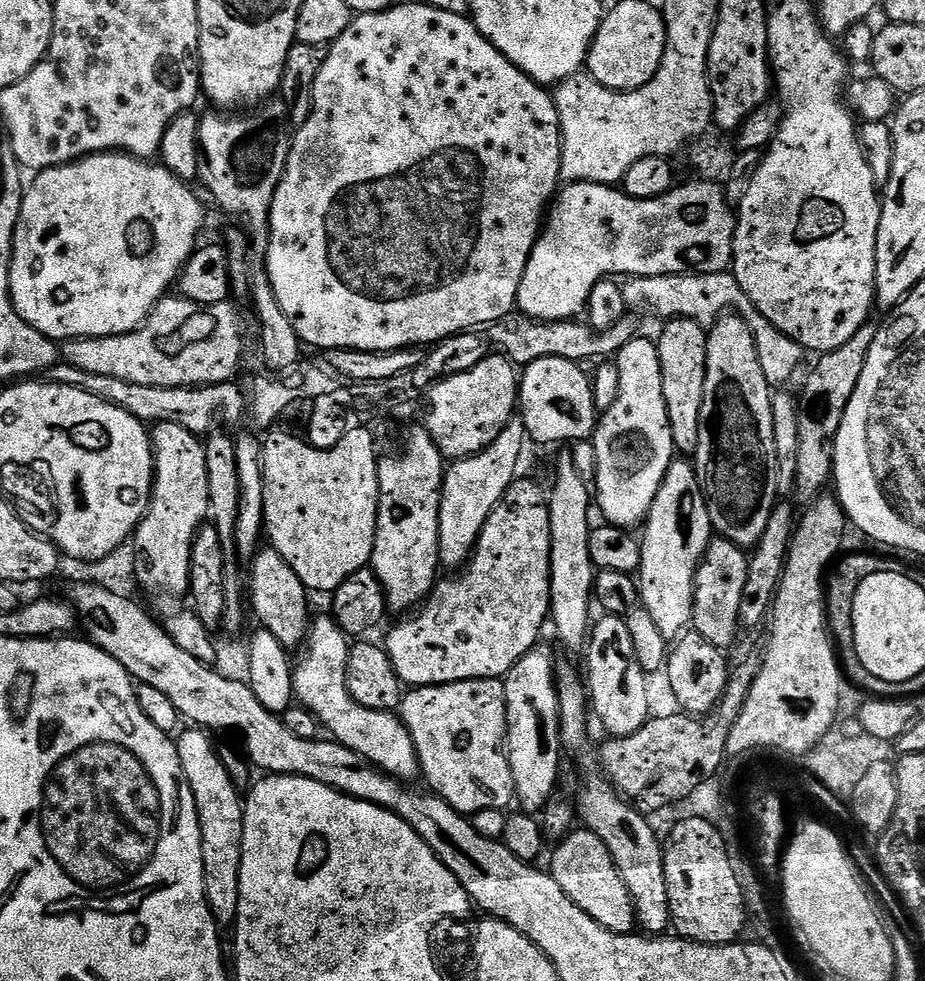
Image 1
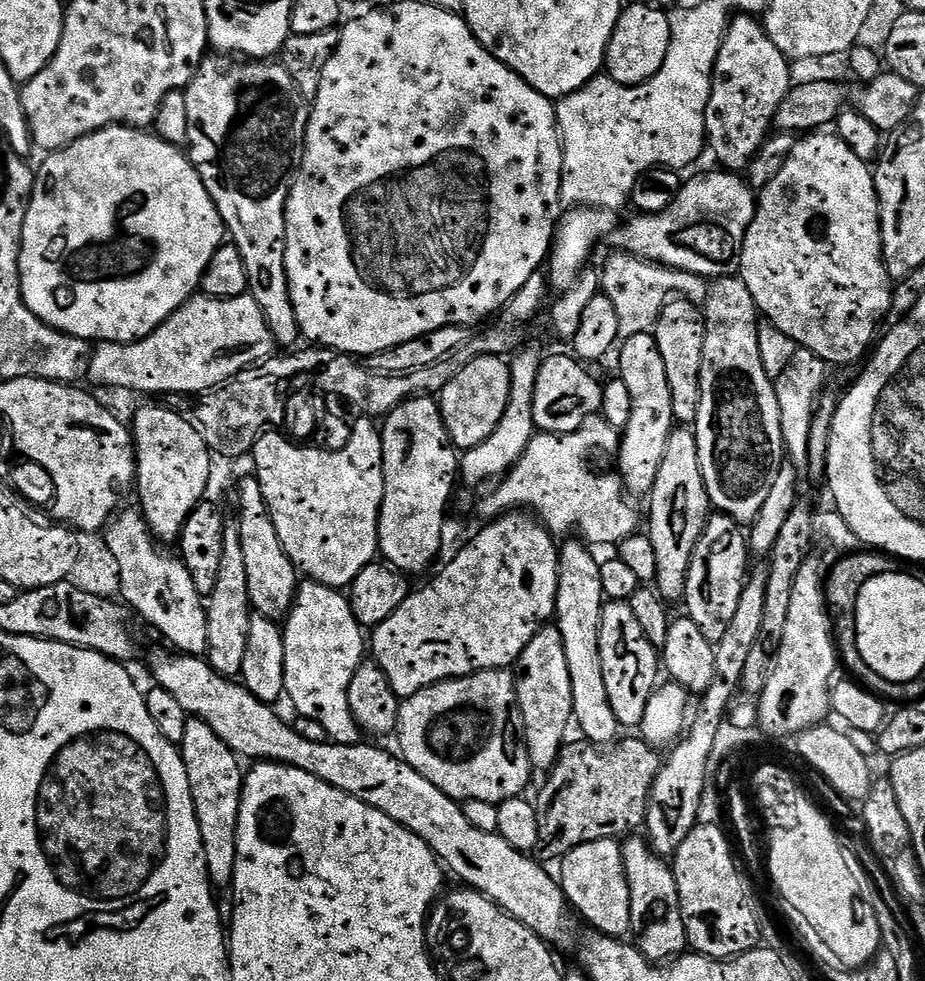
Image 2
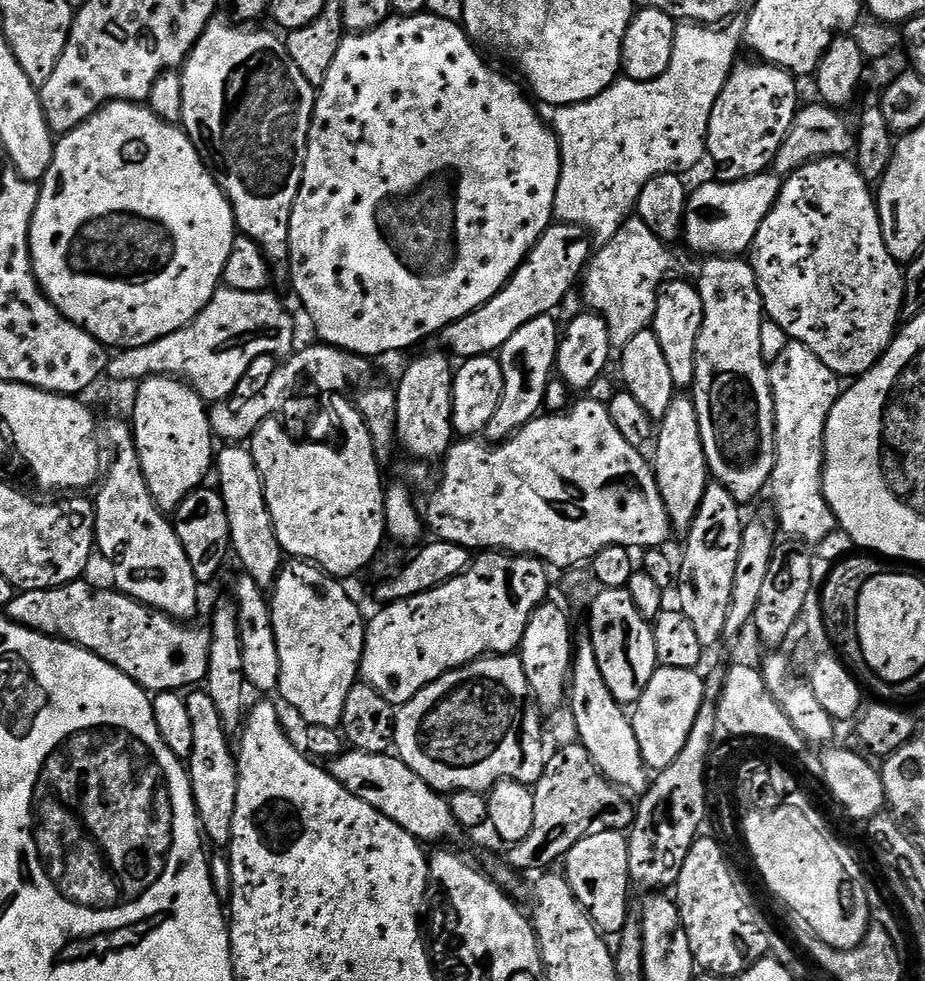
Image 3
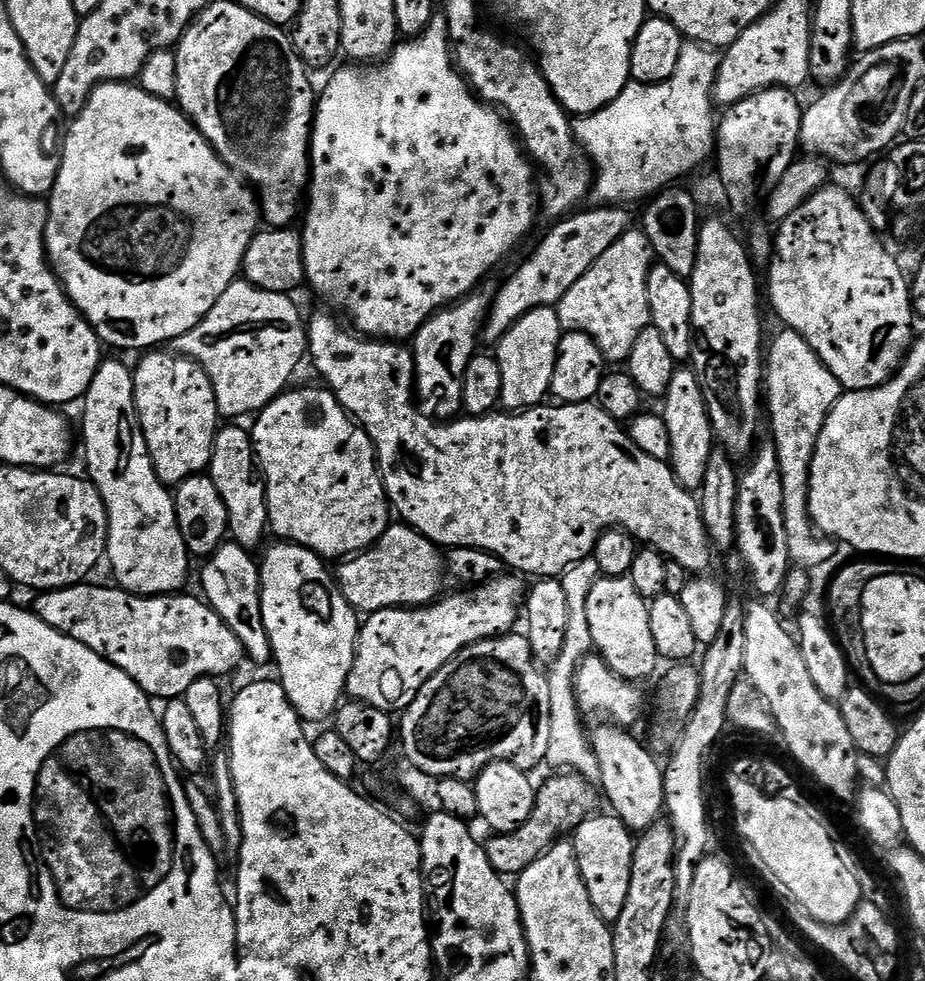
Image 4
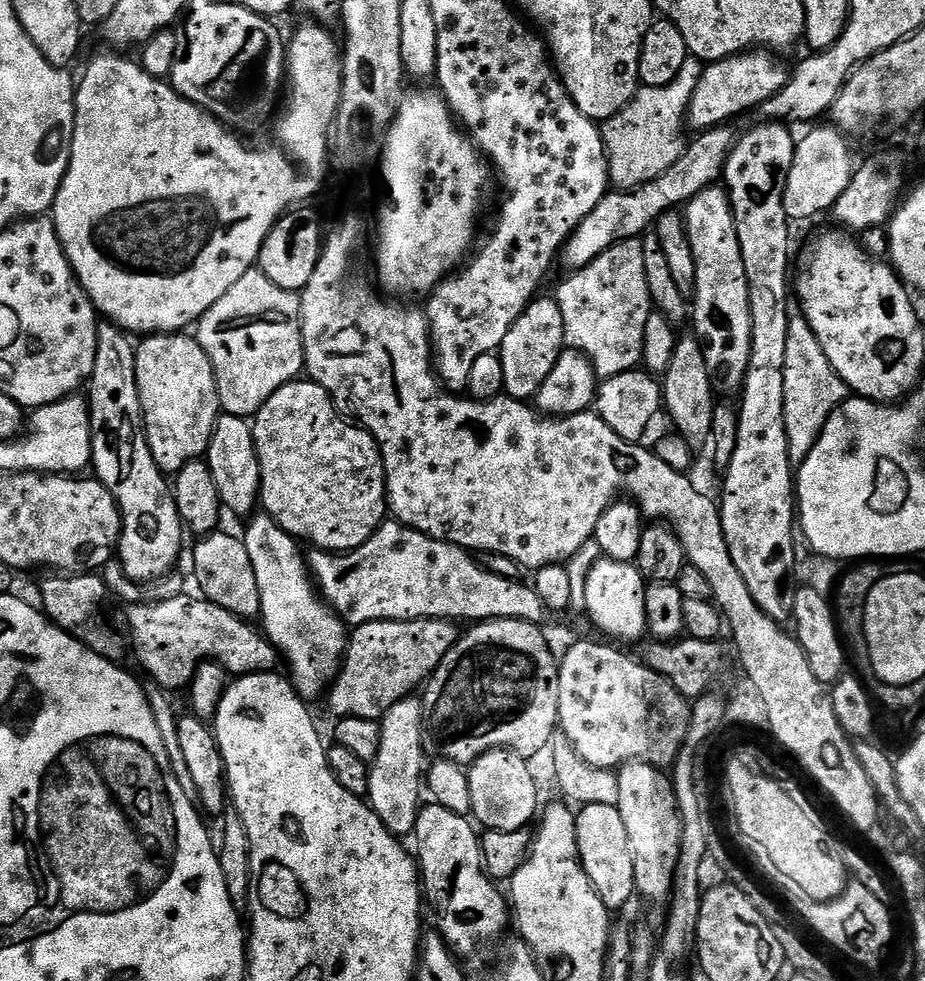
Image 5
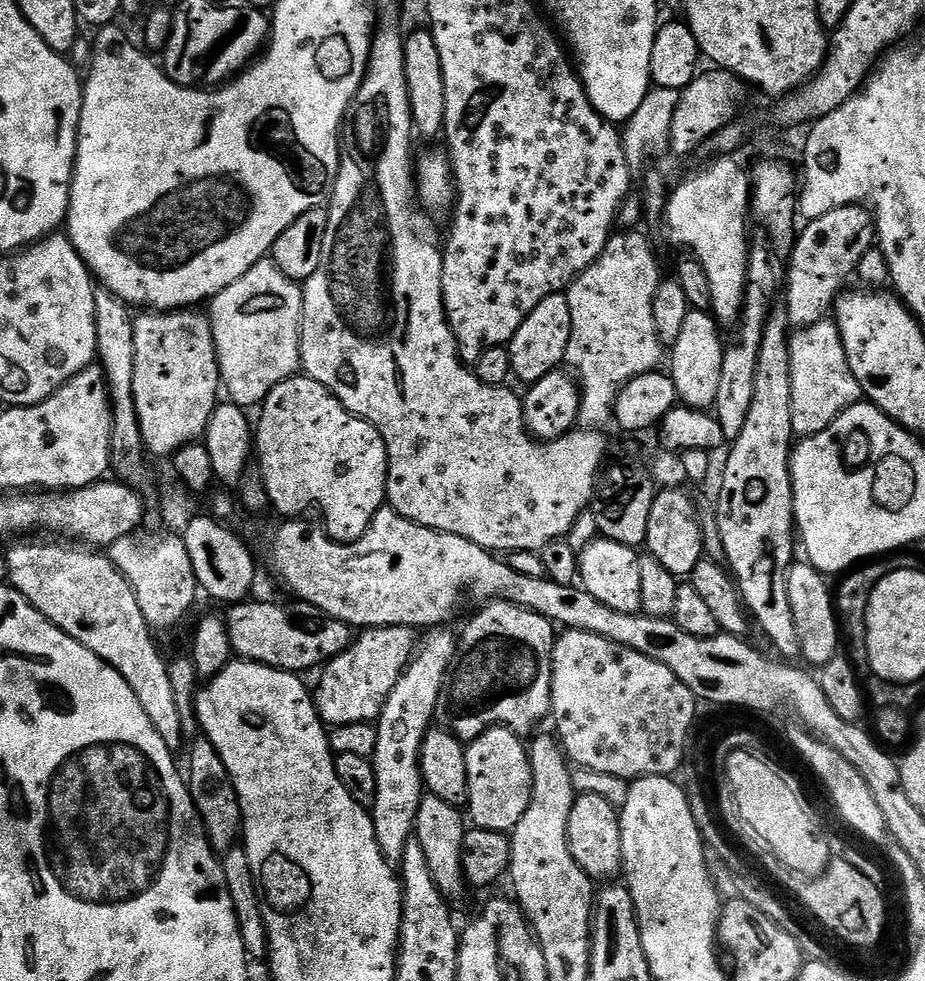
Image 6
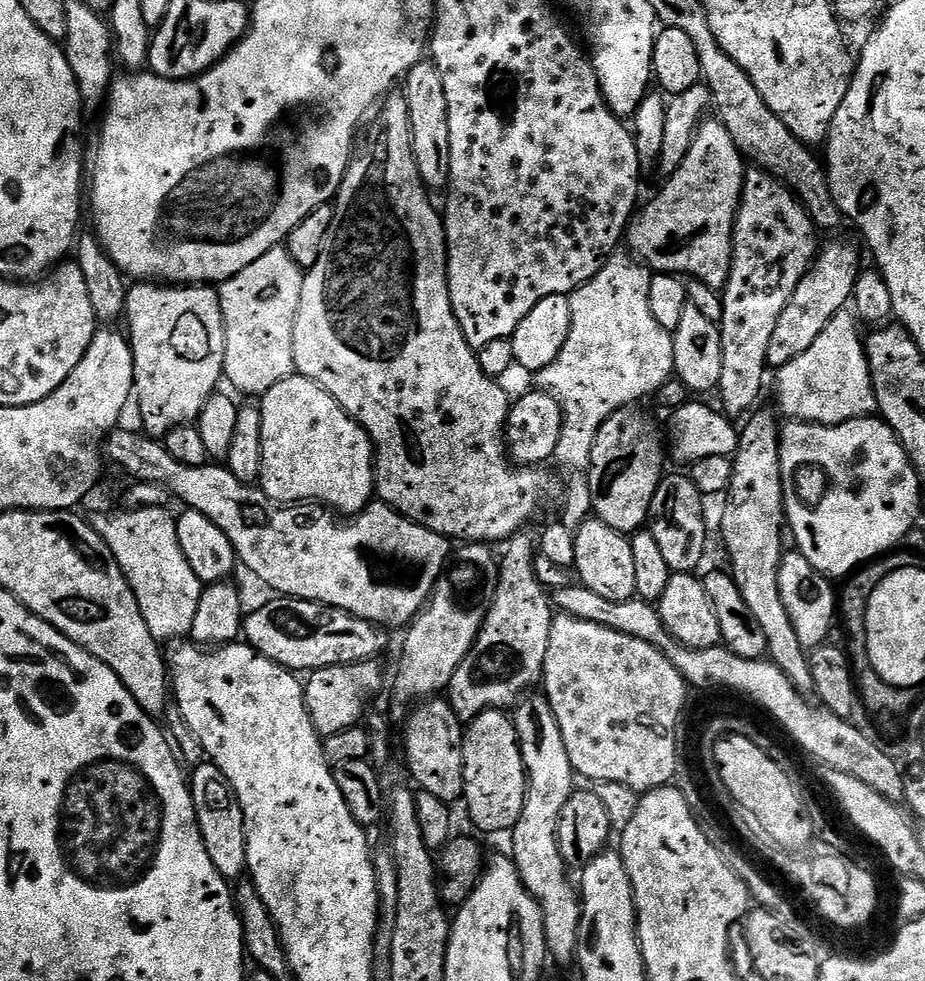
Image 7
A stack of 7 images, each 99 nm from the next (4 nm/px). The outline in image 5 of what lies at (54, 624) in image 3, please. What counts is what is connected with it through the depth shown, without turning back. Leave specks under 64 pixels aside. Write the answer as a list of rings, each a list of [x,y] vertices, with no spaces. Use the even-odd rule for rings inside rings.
[[[168,596],[165,600],[156,600],[153,604],[136,602],[128,612],[127,639],[130,641],[130,652],[136,655],[140,668],[152,679],[153,685],[165,690],[172,688],[187,689],[196,673],[196,667],[205,660],[215,660],[224,671],[233,677],[249,676],[252,672],[271,672],[278,664],[278,653],[274,645],[255,623],[242,620],[230,610],[214,602],[192,596]]]

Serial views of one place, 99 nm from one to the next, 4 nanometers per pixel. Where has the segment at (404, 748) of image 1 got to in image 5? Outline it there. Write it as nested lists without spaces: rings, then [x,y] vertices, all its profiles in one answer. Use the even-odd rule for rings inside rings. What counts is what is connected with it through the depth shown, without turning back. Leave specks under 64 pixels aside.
[[[267,514],[253,515],[247,524],[248,529],[242,533],[242,539],[246,554],[250,554],[250,563],[254,565],[254,578],[258,578],[259,619],[264,620],[262,631],[282,657],[283,663],[284,660],[288,663],[296,693],[305,702],[313,702],[319,696],[321,699],[344,663],[349,629],[327,600],[318,594],[306,556],[300,553],[301,545],[296,537],[284,532],[282,526],[278,526],[278,522]]]

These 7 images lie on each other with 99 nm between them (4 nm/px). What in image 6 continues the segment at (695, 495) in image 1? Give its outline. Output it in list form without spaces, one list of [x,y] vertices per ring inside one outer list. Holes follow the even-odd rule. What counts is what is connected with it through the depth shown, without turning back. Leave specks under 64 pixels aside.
[[[689,310],[682,325],[682,334],[678,334],[678,342],[671,345],[670,375],[676,387],[677,401],[685,408],[708,410],[716,403],[725,345],[725,341],[720,340],[719,330],[717,321],[707,311]]]

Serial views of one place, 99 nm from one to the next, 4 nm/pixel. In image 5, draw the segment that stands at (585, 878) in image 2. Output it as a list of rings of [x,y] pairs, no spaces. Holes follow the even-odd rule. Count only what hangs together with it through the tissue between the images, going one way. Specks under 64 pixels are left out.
[[[583,805],[576,812],[576,845],[579,862],[586,870],[598,898],[602,898],[609,910],[626,907],[632,896],[637,895],[637,890],[630,842],[626,838],[626,828],[622,826],[622,814],[616,806]]]

